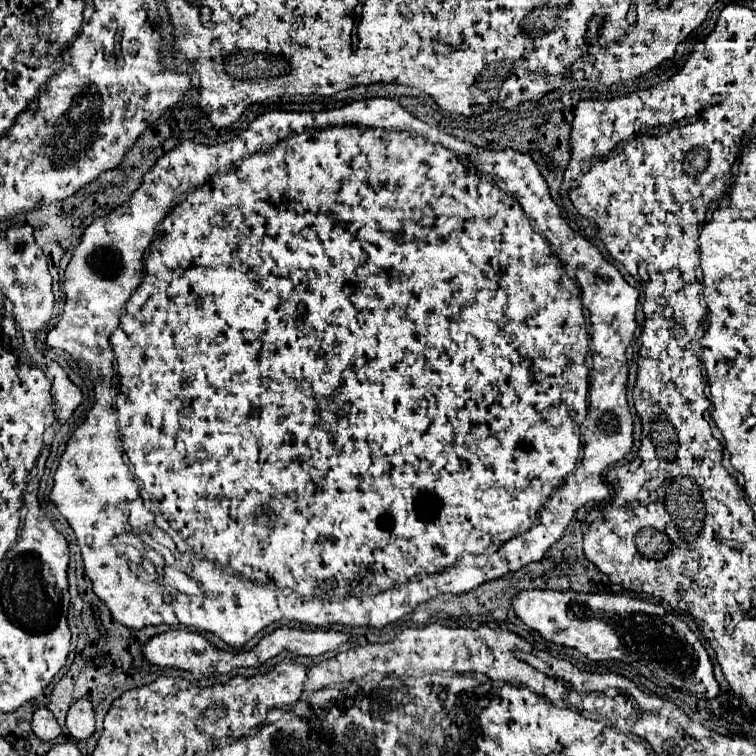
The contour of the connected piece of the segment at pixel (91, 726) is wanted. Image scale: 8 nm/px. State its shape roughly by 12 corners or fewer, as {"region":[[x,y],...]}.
{"region":[[73,701],[65,725],[71,737],[89,739],[95,731],[91,701]]}

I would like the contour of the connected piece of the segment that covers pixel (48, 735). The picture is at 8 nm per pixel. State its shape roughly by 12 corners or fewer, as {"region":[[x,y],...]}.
{"region":[[37,709],[31,721],[33,733],[41,741],[63,735],[49,709]]}

